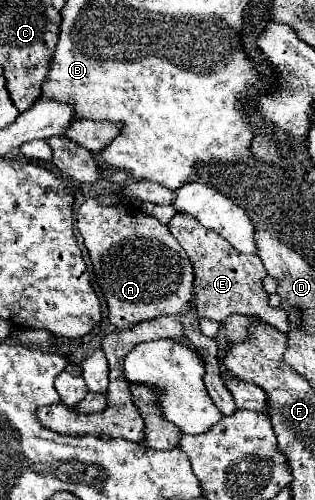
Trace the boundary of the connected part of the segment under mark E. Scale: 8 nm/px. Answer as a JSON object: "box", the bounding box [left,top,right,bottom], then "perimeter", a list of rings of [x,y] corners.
{"box":[168,211,288,333],"perimeter":[[[178,211],[170,219],[168,229],[188,253],[194,267],[194,295],[188,305],[188,313],[196,311],[198,319],[212,319],[218,323],[234,313],[258,315],[262,317],[262,321],[270,323],[282,333],[288,331],[288,319],[284,309],[268,305],[268,295],[262,289],[262,281],[268,273],[258,255],[238,253],[226,239],[222,239],[216,231],[202,227],[190,213]]]}

